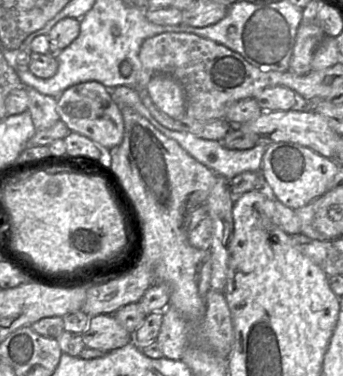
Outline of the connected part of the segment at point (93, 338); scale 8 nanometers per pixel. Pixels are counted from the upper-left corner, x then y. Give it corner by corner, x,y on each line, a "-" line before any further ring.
98,314
90,318
87,329
82,333
87,348
111,351
120,348
133,340
133,333
123,327
113,314

